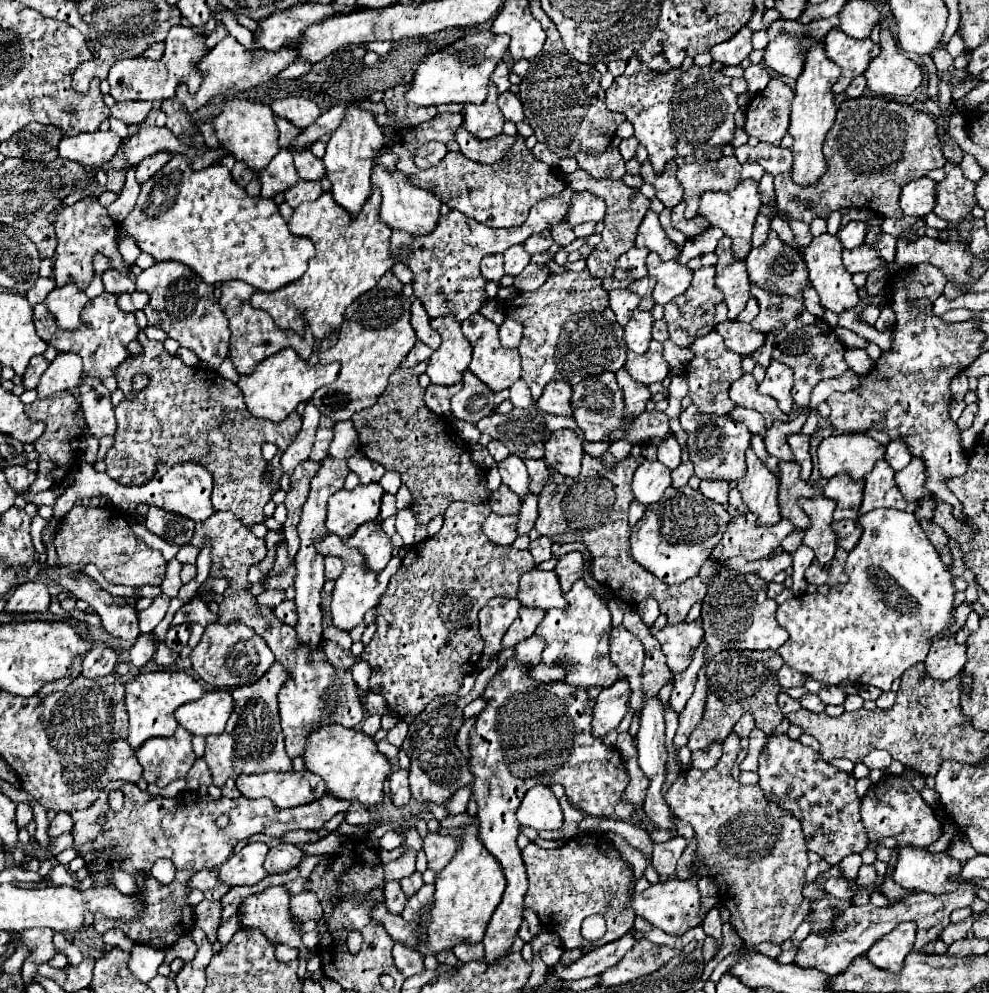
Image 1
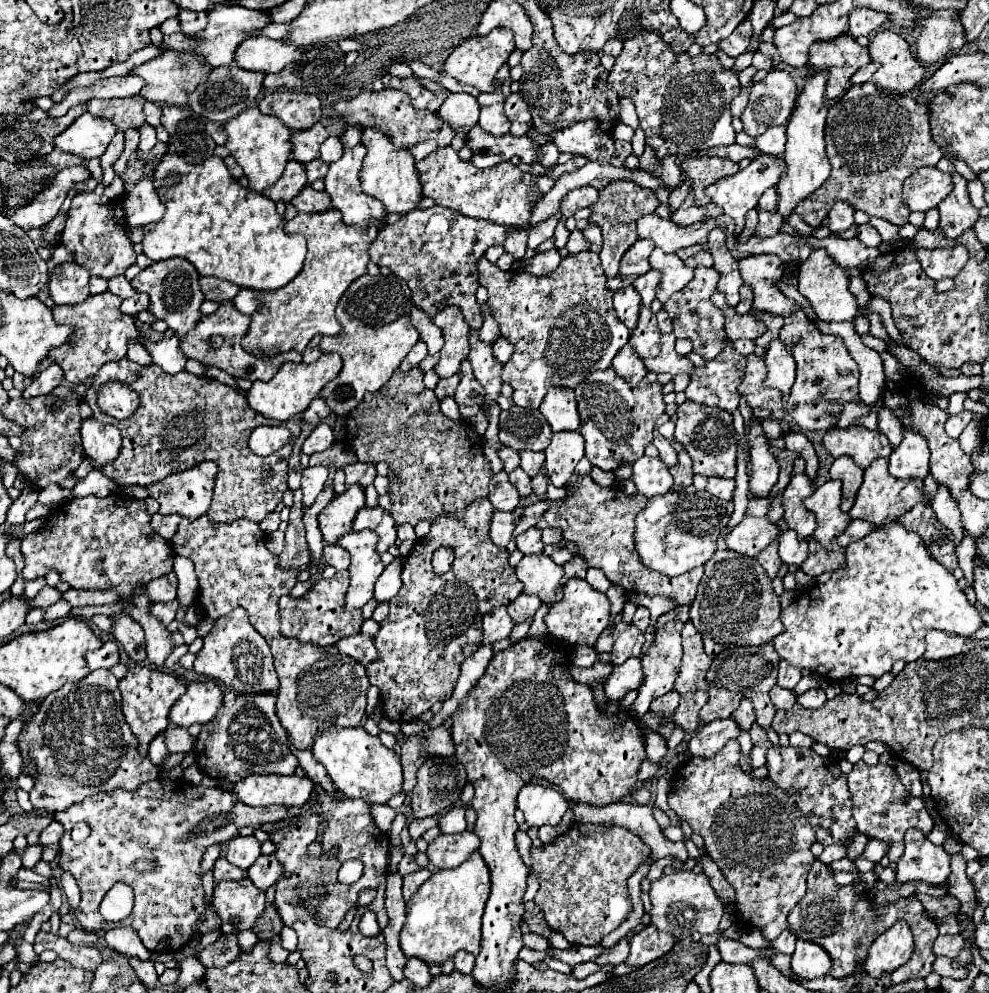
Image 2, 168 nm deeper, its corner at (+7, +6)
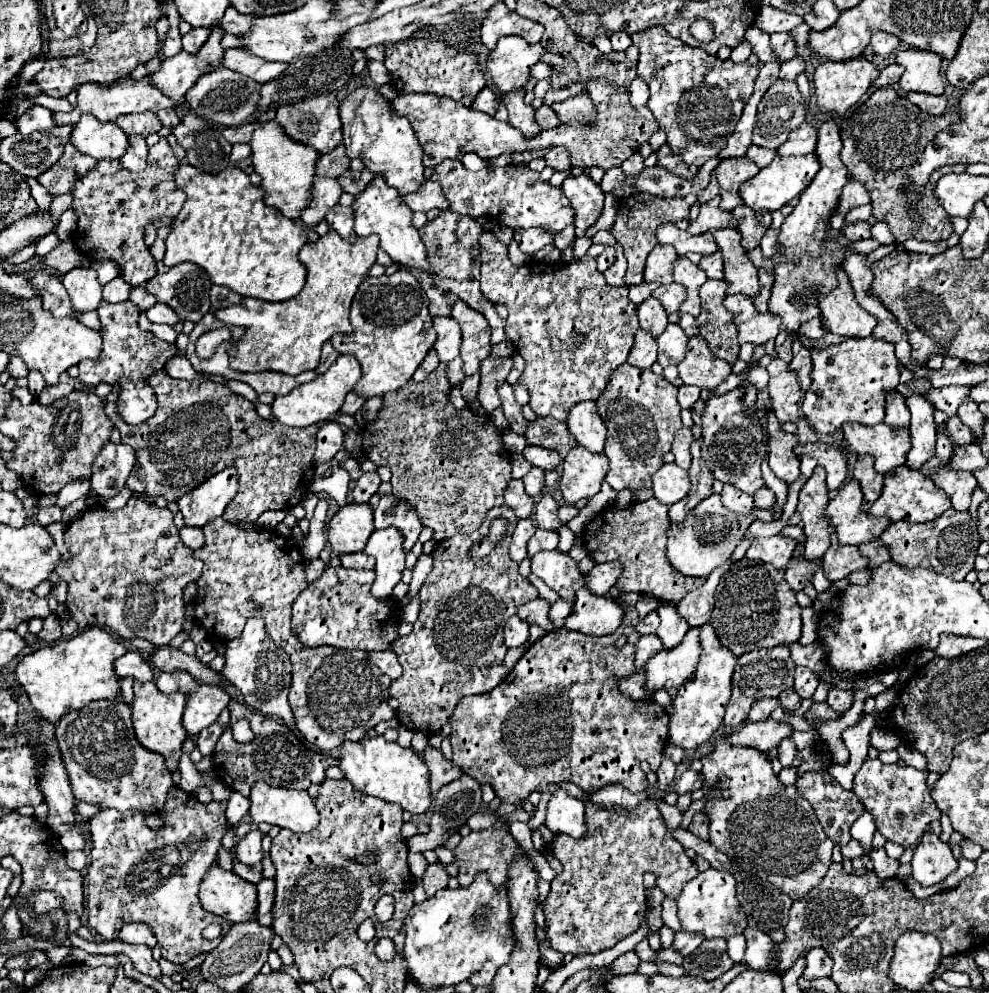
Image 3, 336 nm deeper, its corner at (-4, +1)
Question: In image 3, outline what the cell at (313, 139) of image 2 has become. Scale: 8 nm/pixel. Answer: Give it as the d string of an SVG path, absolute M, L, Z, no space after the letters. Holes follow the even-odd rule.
M339 144L333 152L329 154L321 154L319 156L319 162L315 164L315 172L319 176L331 176L331 178L337 178L339 174L343 174L345 170L349 170L349 158L345 154L345 146Z

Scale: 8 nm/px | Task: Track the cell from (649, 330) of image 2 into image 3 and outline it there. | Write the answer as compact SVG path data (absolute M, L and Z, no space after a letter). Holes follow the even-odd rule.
M667 324L665 332L657 338L659 344L659 356L657 362L665 368L669 364L679 364L685 358L685 346L687 346L687 336L681 330L679 324Z

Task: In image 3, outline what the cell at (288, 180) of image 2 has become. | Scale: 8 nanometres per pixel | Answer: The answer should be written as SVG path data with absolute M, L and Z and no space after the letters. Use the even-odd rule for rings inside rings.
M315 176L315 186L311 186L311 192L313 192L311 202L309 206L303 208L303 216L301 216L301 222L307 226L315 226L317 222L321 222L327 210L339 202L343 190L339 188L335 178Z

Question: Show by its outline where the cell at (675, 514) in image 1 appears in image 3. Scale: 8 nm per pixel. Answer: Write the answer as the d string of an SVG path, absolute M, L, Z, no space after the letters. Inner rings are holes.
M711 494L703 502L699 502L691 514L679 526L667 528L667 558L671 566L685 574L685 576L709 576L711 570L721 566L735 550L735 546L741 542L745 530L749 528L751 520L757 520L753 514L739 516L731 510L727 510L721 502L719 494Z

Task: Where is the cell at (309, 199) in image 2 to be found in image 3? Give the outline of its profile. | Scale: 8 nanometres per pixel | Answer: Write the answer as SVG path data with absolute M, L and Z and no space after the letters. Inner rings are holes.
M333 206L329 212L327 212L327 216L325 216L325 220L327 220L327 224L333 228L333 230L337 230L343 238L347 238L347 240L351 240L353 236L355 236L355 232L353 232L353 210L351 208L345 208L345 206Z

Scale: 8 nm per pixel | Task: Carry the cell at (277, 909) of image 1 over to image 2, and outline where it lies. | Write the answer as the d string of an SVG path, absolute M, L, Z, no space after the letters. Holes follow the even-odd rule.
M248 877L240 881L218 881L212 893L212 907L222 919L222 931L246 931L264 913L264 893Z

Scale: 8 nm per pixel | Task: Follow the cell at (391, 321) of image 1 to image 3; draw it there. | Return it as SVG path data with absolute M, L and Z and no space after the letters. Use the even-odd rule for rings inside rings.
M397 270L393 276L383 274L379 278L363 280L351 304L349 320L353 332L331 338L331 344L339 354L351 354L359 360L363 376L355 384L353 392L363 400L401 388L433 348L437 334L433 330L433 318L427 312L427 304L429 300L423 288L407 270Z

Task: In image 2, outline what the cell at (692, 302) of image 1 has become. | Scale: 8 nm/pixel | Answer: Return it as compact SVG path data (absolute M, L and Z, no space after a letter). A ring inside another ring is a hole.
M696 267L694 269L694 279L678 293L670 297L668 303L664 303L664 309L668 311L672 323L674 323L674 333L678 339L692 339L694 351L702 355L706 361L712 361L726 345L728 337L724 331L724 313L712 305L710 297L716 291L720 275L712 267Z

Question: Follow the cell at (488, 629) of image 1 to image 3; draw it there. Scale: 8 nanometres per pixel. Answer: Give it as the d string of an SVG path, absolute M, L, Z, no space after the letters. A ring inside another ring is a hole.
M511 616L505 622L505 646L507 648L515 648L515 646L523 646L529 638L529 624L519 620L517 616Z

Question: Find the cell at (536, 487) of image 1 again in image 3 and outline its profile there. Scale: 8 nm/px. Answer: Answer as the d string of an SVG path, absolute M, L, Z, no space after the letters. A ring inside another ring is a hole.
M527 446L527 448L523 450L523 456L525 456L531 464L543 468L545 472L555 470L555 468L561 464L561 456L559 456L555 450L547 450L547 448L539 448L539 446Z

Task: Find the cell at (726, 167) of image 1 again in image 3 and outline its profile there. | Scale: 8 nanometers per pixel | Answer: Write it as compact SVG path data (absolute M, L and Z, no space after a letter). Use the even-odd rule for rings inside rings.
M725 158L719 162L717 168L713 168L713 176L717 178L719 186L721 186L721 208L723 210L733 210L735 206L741 204L741 198L739 198L739 186L741 182L753 178L755 174L759 172L759 168L749 162L747 158Z

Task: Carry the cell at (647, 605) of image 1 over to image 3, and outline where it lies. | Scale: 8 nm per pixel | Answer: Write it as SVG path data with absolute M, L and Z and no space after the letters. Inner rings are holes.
M655 610L651 614L647 614L643 620L639 620L639 624L635 626L635 630L639 634L655 634L657 628L659 628L659 616Z

